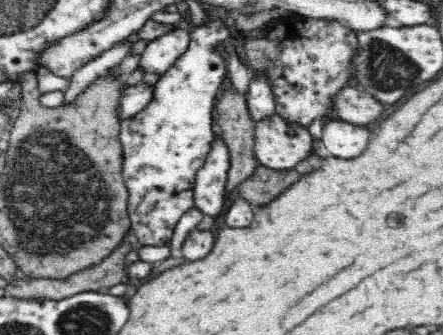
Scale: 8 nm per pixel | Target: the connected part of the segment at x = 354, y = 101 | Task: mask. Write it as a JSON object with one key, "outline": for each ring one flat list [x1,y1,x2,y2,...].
{"outline":[[345,87,333,98,335,114,341,120,357,126,375,122,385,112,385,108,385,104,377,102,377,99,357,87]]}

